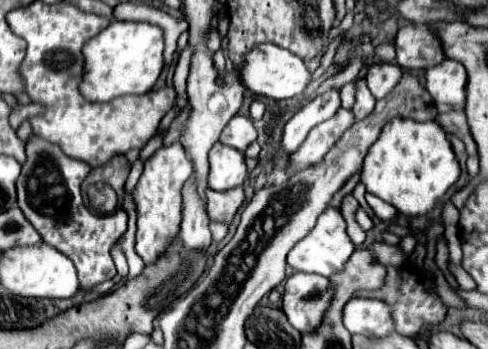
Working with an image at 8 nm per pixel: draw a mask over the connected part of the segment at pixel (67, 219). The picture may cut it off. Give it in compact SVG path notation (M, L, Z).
M32 133L26 143L26 163L22 165L16 189L18 207L24 217L34 225L44 243L72 259L80 287L88 289L116 275L110 247L120 235L124 235L128 217L122 209L110 215L94 215L86 209L80 197L80 159L66 155L58 145L46 143L46 139Z

